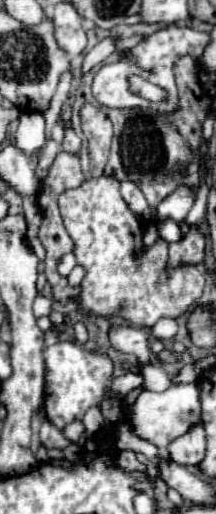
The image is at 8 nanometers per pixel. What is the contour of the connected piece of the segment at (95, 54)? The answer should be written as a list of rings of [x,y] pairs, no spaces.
[[[107,37],[107,39],[99,41],[99,43],[85,55],[85,61],[83,61],[83,65],[81,65],[81,73],[87,73],[91,67],[95,67],[95,65],[99,65],[101,61],[105,61],[105,59],[117,49],[117,43],[119,43],[119,39],[115,39],[115,37]]]

